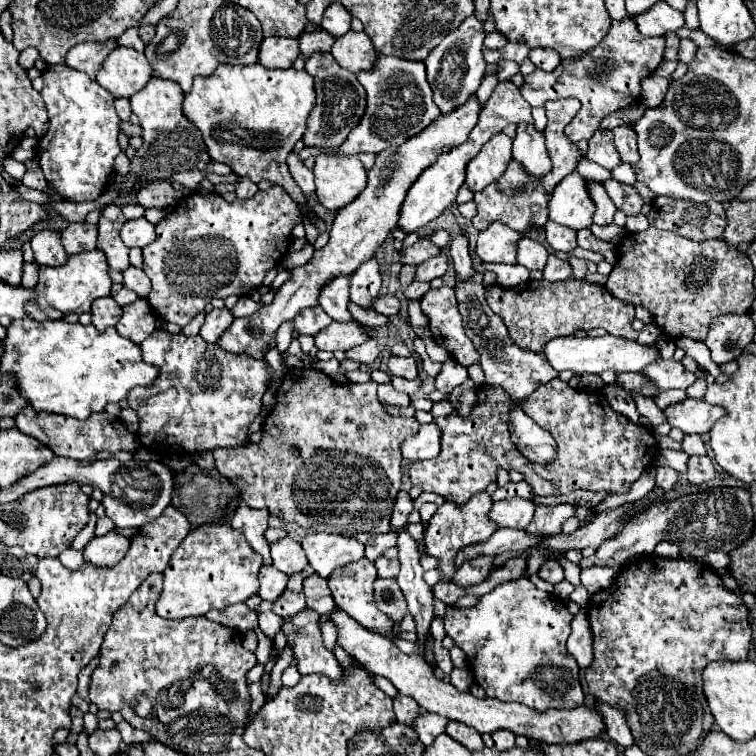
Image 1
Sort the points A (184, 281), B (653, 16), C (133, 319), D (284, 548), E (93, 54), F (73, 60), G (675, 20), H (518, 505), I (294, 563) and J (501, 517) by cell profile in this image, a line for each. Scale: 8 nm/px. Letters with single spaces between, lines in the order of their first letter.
A
B G
C
D I
E F
H J

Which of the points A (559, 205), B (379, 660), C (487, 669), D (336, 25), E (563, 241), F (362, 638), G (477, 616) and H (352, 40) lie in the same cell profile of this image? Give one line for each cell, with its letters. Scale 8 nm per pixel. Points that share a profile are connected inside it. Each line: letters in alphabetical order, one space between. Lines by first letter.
A
B F
C G
D
E
H

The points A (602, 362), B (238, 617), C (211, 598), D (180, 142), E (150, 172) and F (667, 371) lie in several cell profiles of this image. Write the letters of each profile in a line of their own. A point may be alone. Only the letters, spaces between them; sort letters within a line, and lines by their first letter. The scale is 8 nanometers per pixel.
A
B
C
D E
F

